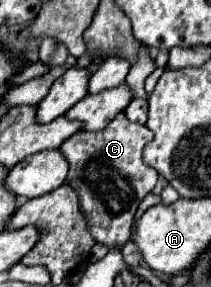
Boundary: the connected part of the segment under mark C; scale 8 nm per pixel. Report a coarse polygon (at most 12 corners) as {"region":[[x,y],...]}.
{"region":[[119,112],[59,146],[97,244],[127,244],[157,182]]}

